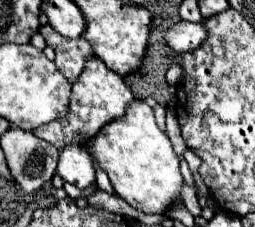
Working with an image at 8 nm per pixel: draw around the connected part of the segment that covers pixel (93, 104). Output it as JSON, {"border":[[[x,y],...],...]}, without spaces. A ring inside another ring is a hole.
{"border":[[[91,56],[85,62],[83,72],[79,78],[71,84],[71,98],[69,98],[69,108],[65,116],[59,120],[51,120],[43,128],[35,128],[33,134],[51,142],[55,148],[65,148],[69,144],[85,144],[89,142],[107,122],[119,118],[125,114],[127,104],[133,100],[131,90],[123,82],[123,78],[117,72],[111,72],[97,56]]]}

